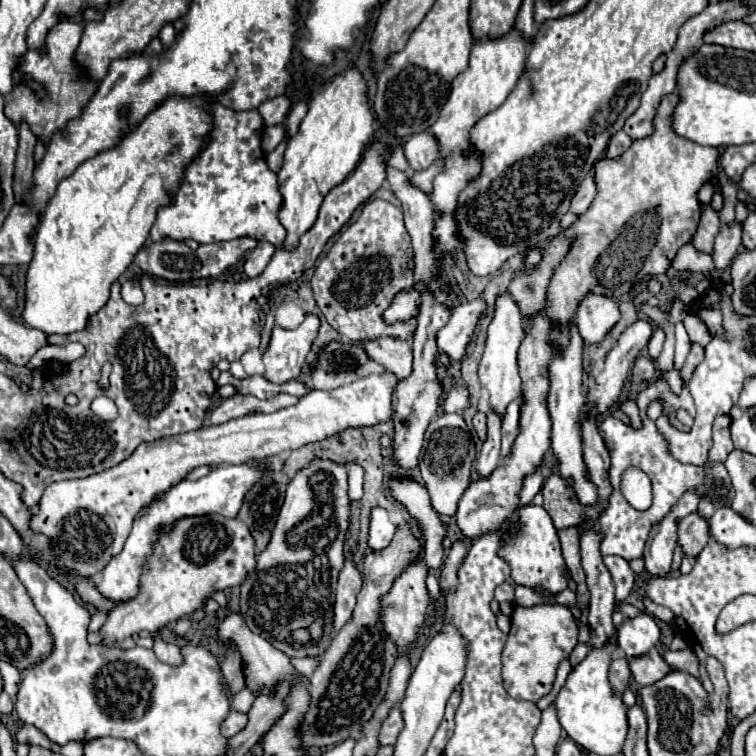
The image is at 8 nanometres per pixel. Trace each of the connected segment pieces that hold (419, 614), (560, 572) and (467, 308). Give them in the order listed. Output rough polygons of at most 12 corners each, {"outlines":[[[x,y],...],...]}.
{"outlines":[[[419,559],[383,597],[397,647],[415,643],[429,607]],[[543,507],[519,511],[499,555],[515,585],[567,589],[557,529]],[[485,299],[457,305],[439,331],[451,363],[465,355]]]}

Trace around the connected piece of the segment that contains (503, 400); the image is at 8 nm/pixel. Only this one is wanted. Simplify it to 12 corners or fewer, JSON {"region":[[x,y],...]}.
{"region":[[497,297],[479,363],[481,387],[503,419],[521,393],[523,317]]}

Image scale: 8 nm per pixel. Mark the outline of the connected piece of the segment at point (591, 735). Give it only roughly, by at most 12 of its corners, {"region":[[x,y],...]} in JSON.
{"region":[[613,635],[591,649],[555,699],[583,749],[619,755],[627,707],[609,683]]}

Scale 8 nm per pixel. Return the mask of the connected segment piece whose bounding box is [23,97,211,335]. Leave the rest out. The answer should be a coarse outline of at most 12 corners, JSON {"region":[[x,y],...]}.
{"region":[[169,97],[57,185],[23,321],[89,327],[211,131]]}

